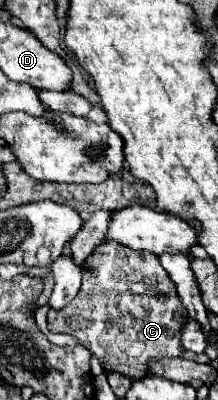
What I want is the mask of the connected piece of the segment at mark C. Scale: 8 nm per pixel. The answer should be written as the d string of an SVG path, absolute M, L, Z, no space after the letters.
M107 240L93 250L93 254L83 264L83 284L75 300L61 310L49 310L47 328L49 332L61 332L75 336L93 356L99 358L107 372L119 372L131 380L141 380L149 376L149 362L163 358L183 358L181 330L187 322L187 308L183 306L171 278L163 272L159 258L155 254L141 254L129 250L119 242Z

